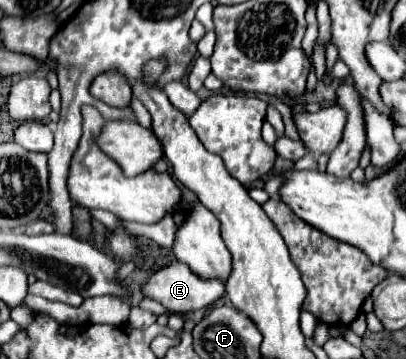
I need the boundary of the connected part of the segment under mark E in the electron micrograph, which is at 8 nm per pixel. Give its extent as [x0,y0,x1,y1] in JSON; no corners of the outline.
[141,262,225,314]

